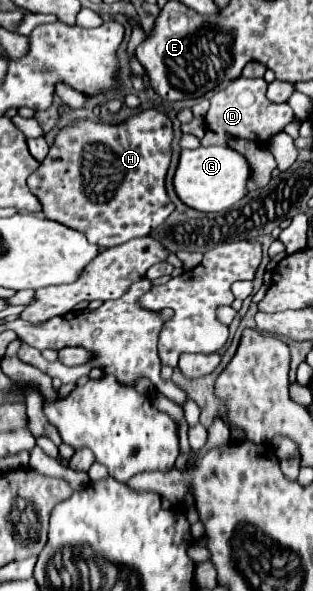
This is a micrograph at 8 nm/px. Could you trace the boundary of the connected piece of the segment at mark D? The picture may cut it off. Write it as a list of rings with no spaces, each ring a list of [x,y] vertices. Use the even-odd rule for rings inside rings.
[[[236,78],[230,86],[224,86],[210,98],[210,110],[206,114],[206,134],[202,146],[220,144],[226,146],[228,138],[246,138],[254,142],[266,142],[276,132],[282,132],[284,126],[292,120],[294,112],[288,104],[274,104],[266,96],[264,78]]]

